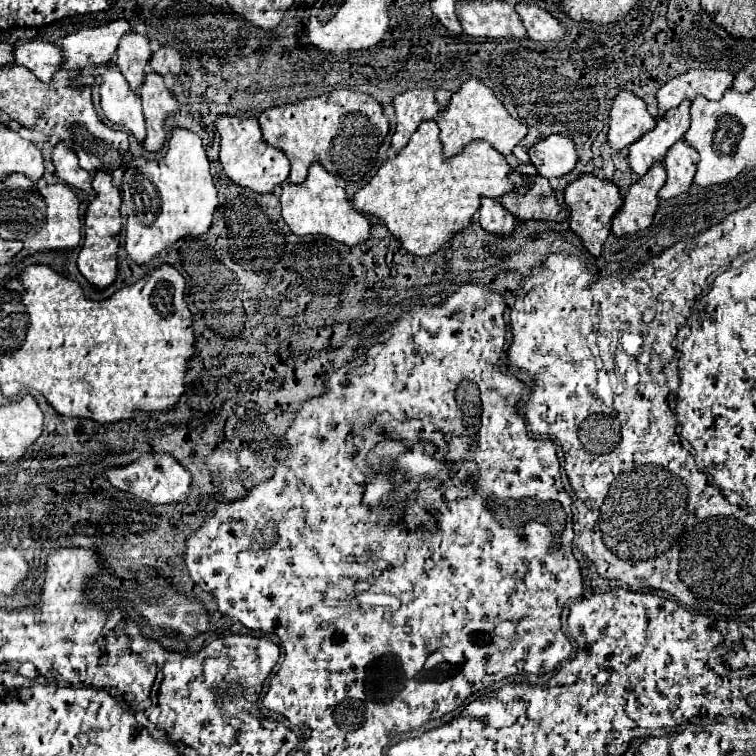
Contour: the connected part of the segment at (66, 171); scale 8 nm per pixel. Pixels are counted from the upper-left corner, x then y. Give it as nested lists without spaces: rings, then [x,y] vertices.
[[[57,143],[57,147],[53,149],[53,165],[57,169],[59,179],[63,179],[67,185],[81,189],[87,195],[93,195],[93,187],[91,187],[93,175],[81,169],[77,155],[65,143]]]

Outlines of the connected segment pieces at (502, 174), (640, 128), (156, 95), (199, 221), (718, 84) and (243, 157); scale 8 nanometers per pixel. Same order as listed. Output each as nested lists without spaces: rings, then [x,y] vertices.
[[[423,121],[409,145],[395,159],[385,161],[377,175],[355,193],[353,205],[359,211],[385,221],[387,229],[409,253],[427,257],[439,251],[455,233],[471,225],[483,197],[501,199],[515,191],[515,185],[509,179],[511,171],[513,167],[507,159],[483,141],[469,145],[465,153],[445,161],[441,157],[437,123]]]
[[[623,91],[613,101],[611,123],[609,123],[609,145],[615,151],[627,149],[631,143],[641,139],[655,127],[655,117],[647,113],[647,105],[641,97]]]
[[[147,73],[145,83],[139,89],[139,97],[143,101],[143,113],[147,121],[145,149],[159,153],[165,145],[165,119],[179,109],[179,103],[167,91],[163,77],[157,77],[157,73]]]
[[[173,129],[169,149],[161,161],[133,165],[125,171],[121,195],[129,209],[125,251],[137,265],[151,263],[179,239],[193,239],[207,233],[217,207],[217,189],[201,139],[193,131]]]
[[[695,69],[691,73],[677,75],[655,93],[657,113],[663,117],[669,109],[681,105],[683,101],[693,101],[699,95],[707,97],[709,101],[719,101],[731,83],[733,73],[717,69]]]
[[[219,117],[215,123],[221,135],[219,161],[225,169],[225,175],[231,183],[251,189],[255,193],[271,193],[277,185],[283,185],[289,177],[289,159],[279,149],[265,145],[261,127],[257,119],[237,119],[237,117]]]

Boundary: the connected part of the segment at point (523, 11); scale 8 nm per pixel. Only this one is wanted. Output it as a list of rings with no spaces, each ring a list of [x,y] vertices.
[[[517,3],[515,5],[527,33],[531,39],[547,43],[547,41],[561,41],[565,37],[565,25],[551,17],[545,9],[537,7],[535,3]]]

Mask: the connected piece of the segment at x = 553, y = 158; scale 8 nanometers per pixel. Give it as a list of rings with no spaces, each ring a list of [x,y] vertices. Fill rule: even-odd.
[[[549,135],[547,139],[539,141],[529,149],[529,157],[537,167],[537,173],[547,179],[571,173],[579,159],[573,141],[563,135]]]

